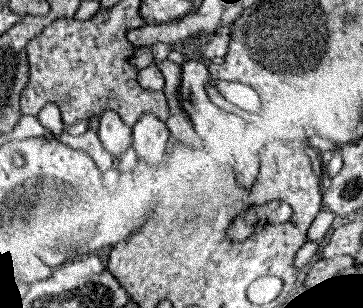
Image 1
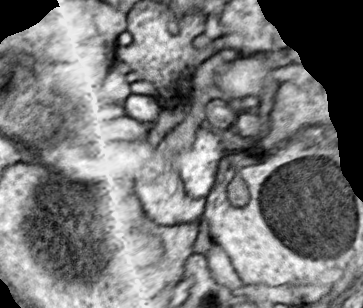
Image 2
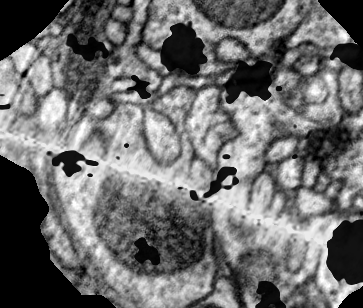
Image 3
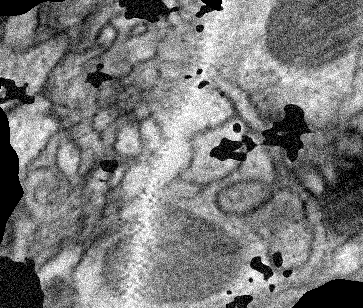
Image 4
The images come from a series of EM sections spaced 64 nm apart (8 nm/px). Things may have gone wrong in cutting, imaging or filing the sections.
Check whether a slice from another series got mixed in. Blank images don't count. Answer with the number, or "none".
none

